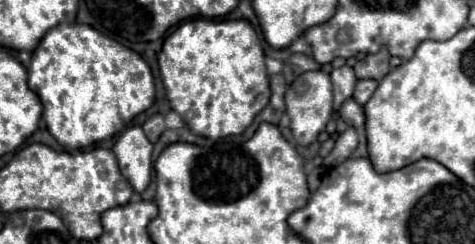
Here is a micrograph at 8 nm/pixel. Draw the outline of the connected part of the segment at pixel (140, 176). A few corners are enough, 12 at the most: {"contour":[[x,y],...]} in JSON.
{"contour":[[139,125],[113,147],[123,177],[137,193],[151,181],[153,143]]}

